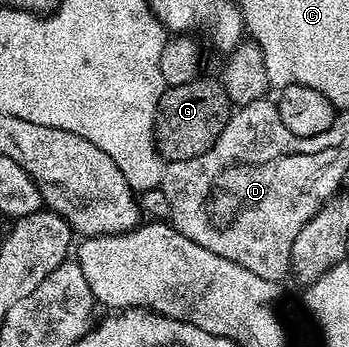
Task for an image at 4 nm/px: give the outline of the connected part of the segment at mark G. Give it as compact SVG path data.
M197 79L166 88L165 94L159 99L157 108L157 125L153 129L153 139L157 143L166 162L195 159L207 151L223 135L223 127L227 127L235 106L229 100L222 82L215 79Z

